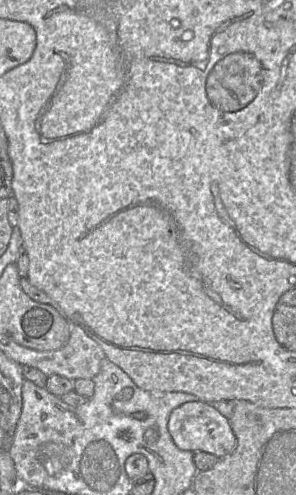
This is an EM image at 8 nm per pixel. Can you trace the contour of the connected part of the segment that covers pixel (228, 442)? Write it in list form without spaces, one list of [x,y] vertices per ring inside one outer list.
[[[202,401],[186,402],[173,409],[168,420],[168,431],[175,445],[186,451],[203,451],[218,458],[230,454],[236,446],[236,437],[230,421],[211,404]]]

